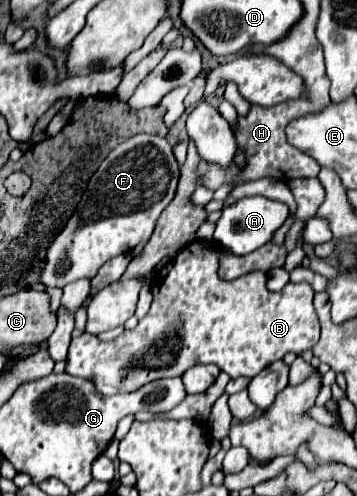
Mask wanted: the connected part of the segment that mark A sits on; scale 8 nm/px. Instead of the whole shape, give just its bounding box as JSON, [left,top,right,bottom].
[213,196,289,256]

